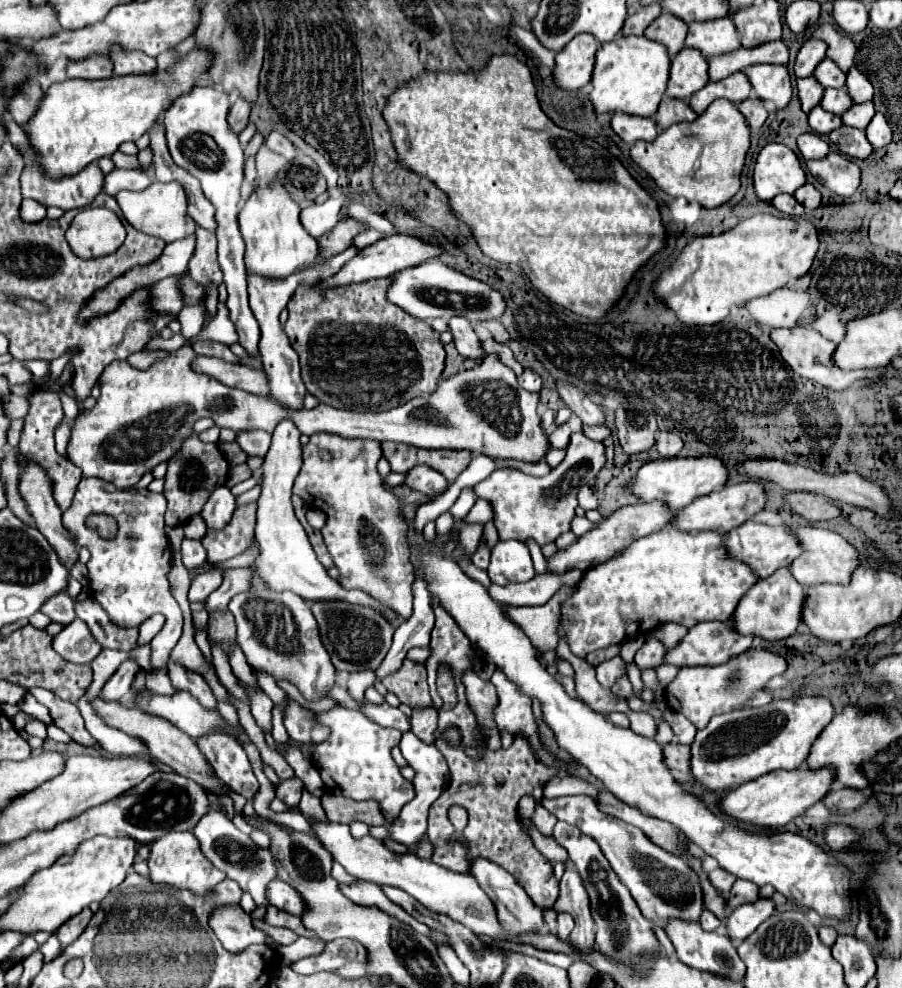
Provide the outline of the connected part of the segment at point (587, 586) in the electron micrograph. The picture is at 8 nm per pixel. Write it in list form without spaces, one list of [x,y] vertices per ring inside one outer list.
[[[666,525],[658,533],[646,535],[634,541],[624,553],[618,553],[606,563],[600,563],[584,573],[576,585],[576,593],[562,603],[560,635],[568,637],[570,651],[576,657],[586,657],[592,651],[622,643],[624,639],[640,633],[648,633],[664,623],[680,623],[692,627],[698,621],[728,621],[746,591],[758,583],[756,573],[746,563],[736,561],[728,549],[724,549],[724,531],[710,529],[704,533],[688,533]]]

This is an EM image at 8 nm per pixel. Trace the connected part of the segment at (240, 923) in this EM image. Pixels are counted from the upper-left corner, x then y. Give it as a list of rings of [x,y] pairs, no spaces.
[[[240,905],[216,907],[210,917],[210,927],[226,951],[242,951],[252,943],[268,943],[266,933],[254,927],[252,917]]]

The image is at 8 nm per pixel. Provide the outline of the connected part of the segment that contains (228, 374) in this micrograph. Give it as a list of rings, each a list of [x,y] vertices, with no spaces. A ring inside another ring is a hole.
[[[198,357],[192,367],[198,373],[204,373],[208,377],[214,377],[216,381],[228,385],[228,387],[244,389],[252,395],[270,397],[270,385],[268,375],[264,371],[256,371],[244,364],[226,363],[216,357]]]

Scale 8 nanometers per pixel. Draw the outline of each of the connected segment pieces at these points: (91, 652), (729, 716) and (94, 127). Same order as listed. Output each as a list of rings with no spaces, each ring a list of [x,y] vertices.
[[[74,619],[58,635],[54,635],[52,647],[66,661],[72,661],[78,665],[92,663],[94,657],[102,651],[100,645],[96,645],[96,639],[92,637],[92,633],[88,633],[88,627],[84,625],[84,621],[80,619]]]
[[[796,697],[764,707],[744,707],[716,715],[698,731],[692,743],[692,777],[706,789],[724,791],[776,769],[796,769],[806,763],[812,743],[832,721],[834,707],[826,697]]]
[[[190,49],[186,55],[178,55],[178,61],[168,69],[156,69],[146,75],[124,75],[124,77],[108,77],[100,81],[80,81],[80,79],[66,79],[62,83],[52,83],[46,91],[46,97],[40,101],[36,117],[32,117],[26,125],[28,137],[32,147],[38,151],[38,161],[44,173],[52,177],[74,175],[84,169],[88,163],[98,161],[104,155],[112,155],[120,143],[124,141],[138,141],[142,133],[146,133],[154,121],[164,113],[174,99],[190,93],[196,81],[208,73],[212,67],[212,51],[210,49]]]

